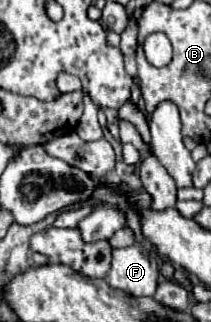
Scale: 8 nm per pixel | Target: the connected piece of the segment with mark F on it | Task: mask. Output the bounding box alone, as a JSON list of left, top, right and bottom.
[106,245,158,297]

